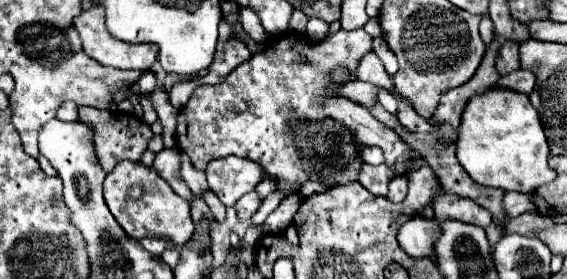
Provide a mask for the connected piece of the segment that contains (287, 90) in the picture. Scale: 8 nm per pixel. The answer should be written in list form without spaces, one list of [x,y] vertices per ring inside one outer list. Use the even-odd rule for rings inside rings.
[[[363,28],[353,32],[339,30],[333,38],[317,46],[305,42],[303,36],[289,34],[289,32],[281,36],[271,36],[267,40],[267,52],[255,54],[249,62],[237,66],[221,84],[199,86],[193,92],[193,98],[180,109],[177,116],[176,139],[179,148],[183,148],[183,152],[191,158],[197,170],[205,170],[205,166],[211,160],[231,156],[231,154],[249,158],[261,164],[267,176],[275,176],[281,180],[279,190],[295,188],[299,192],[301,184],[307,178],[321,178],[333,186],[357,180],[357,166],[361,164],[361,158],[357,154],[359,144],[355,140],[345,146],[339,144],[341,134],[347,134],[349,130],[329,120],[321,112],[321,98],[331,96],[329,92],[325,92],[325,86],[333,84],[329,80],[329,72],[337,64],[349,68],[351,80],[355,80],[353,72],[361,56],[371,52],[371,42],[373,38]]]

